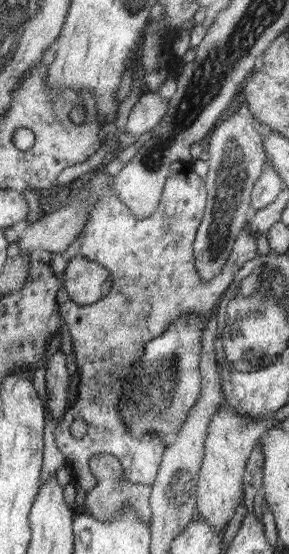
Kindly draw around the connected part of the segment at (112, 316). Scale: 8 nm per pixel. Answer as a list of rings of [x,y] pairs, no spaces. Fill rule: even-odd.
[[[178,161],[170,167],[169,178],[166,180],[165,190],[162,192],[162,200],[157,204],[157,210],[147,219],[139,219],[130,212],[121,199],[115,197],[111,183],[113,178],[104,171],[104,166],[92,172],[92,179],[83,185],[81,189],[72,188],[71,195],[68,196],[66,204],[73,202],[83,202],[87,196],[97,194],[99,203],[91,209],[91,215],[87,218],[86,225],[82,233],[71,245],[69,250],[61,253],[52,253],[50,266],[54,272],[63,278],[65,269],[69,263],[78,256],[86,260],[102,265],[112,275],[112,286],[101,301],[92,305],[75,304],[69,296],[68,291],[60,285],[58,293],[59,311],[63,315],[63,320],[69,335],[77,363],[77,378],[79,378],[79,397],[72,409],[66,410],[62,419],[57,423],[54,436],[57,447],[66,459],[66,467],[70,468],[72,483],[77,483],[83,491],[91,491],[95,487],[96,479],[89,469],[88,461],[93,455],[110,454],[120,461],[124,469],[124,478],[131,483],[140,483],[151,486],[157,481],[158,471],[161,469],[162,456],[165,454],[167,445],[164,441],[142,441],[126,427],[125,420],[119,417],[117,402],[122,395],[122,387],[125,379],[128,379],[131,369],[136,369],[137,361],[140,361],[147,342],[153,341],[163,335],[170,327],[170,323],[185,317],[191,312],[210,317],[225,293],[225,290],[234,280],[234,275],[246,263],[258,255],[256,247],[256,237],[251,235],[248,229],[243,229],[236,238],[235,245],[224,266],[223,271],[215,279],[203,283],[199,277],[194,262],[193,243],[202,222],[204,210],[206,209],[207,187],[205,180],[200,178],[192,170],[190,164]],[[75,419],[84,419],[87,422],[87,433],[81,439],[75,439],[70,432],[70,425]]]

